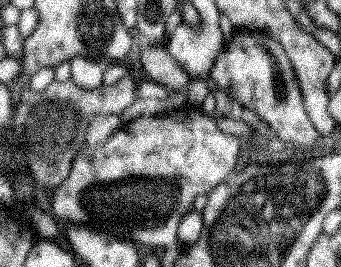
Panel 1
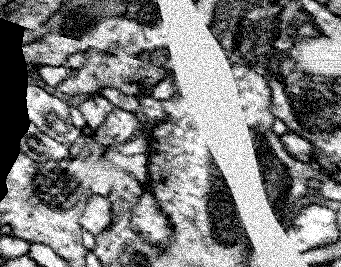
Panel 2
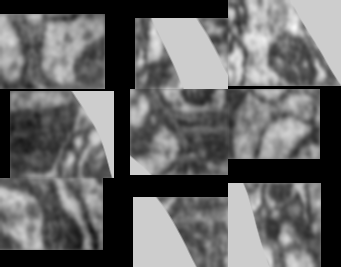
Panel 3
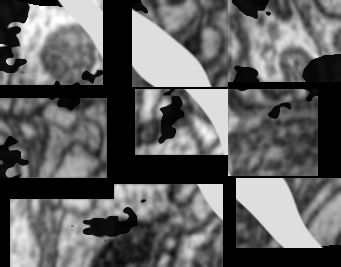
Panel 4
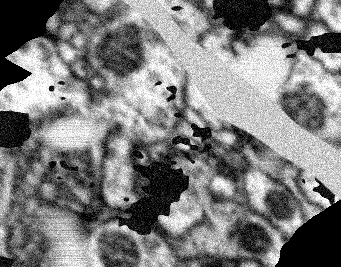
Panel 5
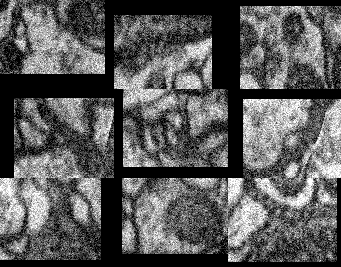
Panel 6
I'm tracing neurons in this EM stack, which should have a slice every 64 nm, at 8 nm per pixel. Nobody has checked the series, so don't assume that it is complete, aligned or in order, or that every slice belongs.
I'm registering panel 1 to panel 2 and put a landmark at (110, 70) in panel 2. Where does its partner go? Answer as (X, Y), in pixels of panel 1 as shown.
(224, 46)

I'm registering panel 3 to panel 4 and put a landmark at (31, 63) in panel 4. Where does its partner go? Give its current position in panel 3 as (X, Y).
(258, 66)

